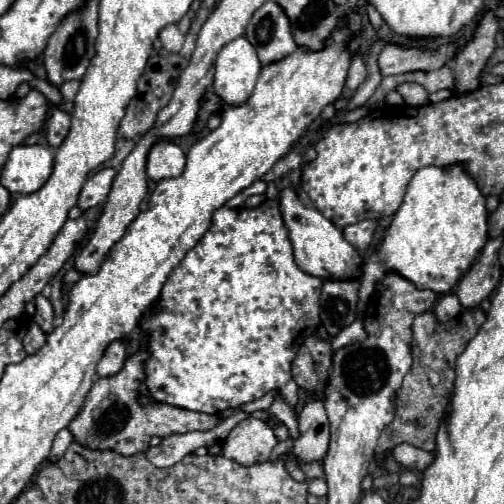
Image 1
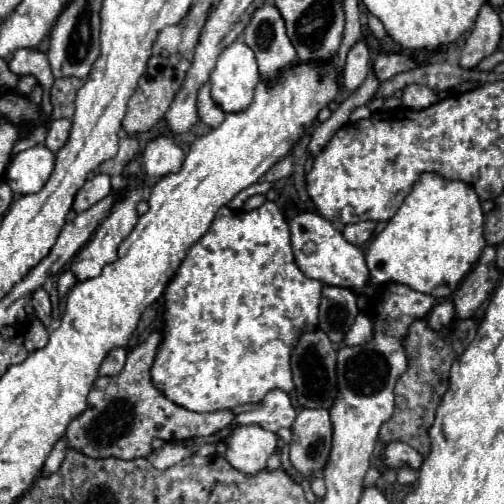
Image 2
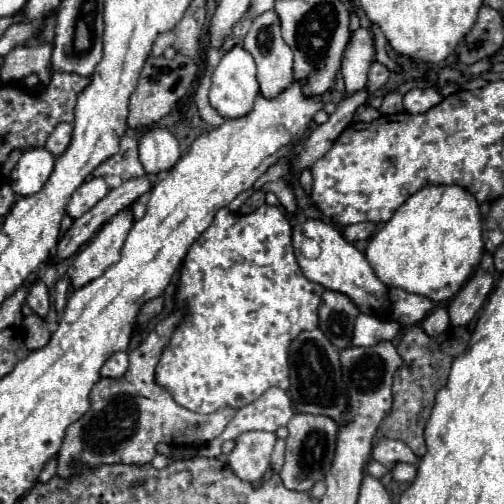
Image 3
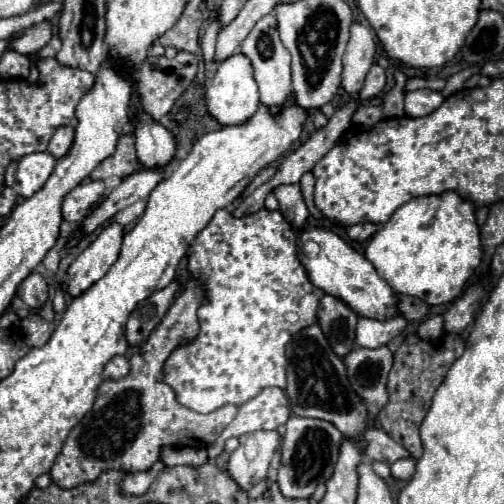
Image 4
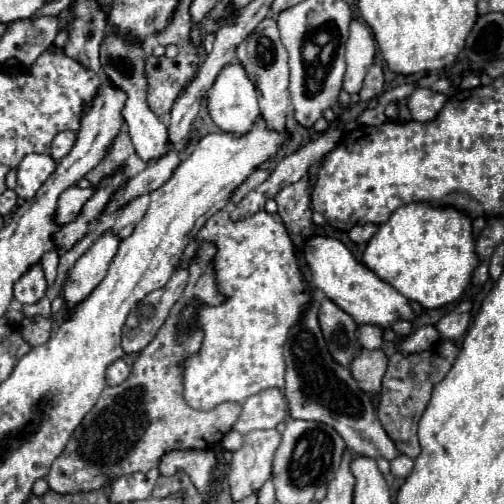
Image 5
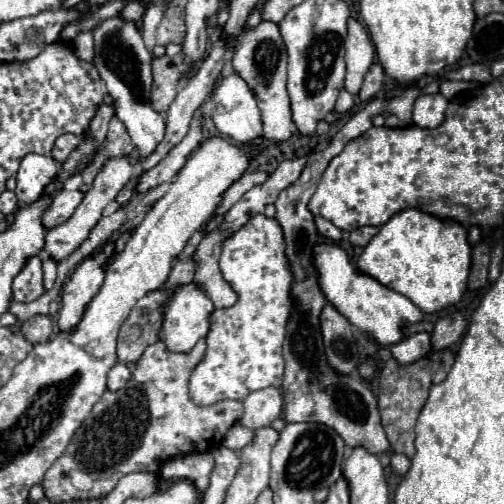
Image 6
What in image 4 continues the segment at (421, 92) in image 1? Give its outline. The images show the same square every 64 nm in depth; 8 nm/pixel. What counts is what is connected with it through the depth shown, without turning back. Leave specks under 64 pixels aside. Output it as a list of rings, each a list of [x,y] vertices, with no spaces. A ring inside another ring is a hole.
[[[414,90],[414,92],[406,92],[404,108],[406,108],[408,116],[420,118],[420,116],[426,116],[428,112],[434,112],[442,102],[444,102],[444,96],[440,92]]]

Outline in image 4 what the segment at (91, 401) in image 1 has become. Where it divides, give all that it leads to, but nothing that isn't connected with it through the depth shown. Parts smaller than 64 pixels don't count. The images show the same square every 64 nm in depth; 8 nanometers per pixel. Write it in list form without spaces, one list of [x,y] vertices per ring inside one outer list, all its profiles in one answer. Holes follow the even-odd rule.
[[[190,280],[150,338],[130,356],[128,376],[116,382],[102,382],[98,386],[92,412],[88,412],[82,422],[70,430],[62,452],[50,468],[52,482],[62,488],[72,488],[76,484],[96,480],[96,476],[108,468],[120,468],[126,472],[148,470],[158,460],[162,446],[204,448],[212,444],[234,420],[238,412],[236,406],[226,404],[210,414],[198,414],[178,404],[174,390],[162,382],[160,370],[168,354],[180,342],[194,338],[198,332],[196,310],[200,304],[204,304],[204,290],[198,280]]]

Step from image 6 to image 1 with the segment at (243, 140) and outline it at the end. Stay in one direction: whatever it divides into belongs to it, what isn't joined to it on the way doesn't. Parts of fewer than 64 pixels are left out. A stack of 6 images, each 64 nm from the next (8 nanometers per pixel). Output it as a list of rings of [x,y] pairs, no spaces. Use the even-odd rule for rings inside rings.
[[[238,36],[228,42],[216,58],[212,88],[226,104],[242,104],[252,94],[260,68],[256,48],[246,36]]]

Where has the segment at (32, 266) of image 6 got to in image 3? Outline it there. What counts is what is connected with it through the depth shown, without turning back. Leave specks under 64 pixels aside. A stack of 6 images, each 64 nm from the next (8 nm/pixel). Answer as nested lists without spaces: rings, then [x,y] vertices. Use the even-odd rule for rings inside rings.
[[[36,280],[30,288],[30,294],[26,298],[26,304],[34,310],[34,314],[38,314],[40,318],[46,318],[48,316],[48,310],[50,310],[50,298],[48,298],[48,290],[44,286],[42,280]]]

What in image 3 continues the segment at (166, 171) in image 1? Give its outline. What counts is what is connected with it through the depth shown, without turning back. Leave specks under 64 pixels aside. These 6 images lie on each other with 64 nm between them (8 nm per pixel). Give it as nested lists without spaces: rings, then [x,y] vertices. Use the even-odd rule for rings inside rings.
[[[164,128],[150,130],[140,140],[140,162],[146,174],[160,174],[172,170],[180,160],[178,140]]]

